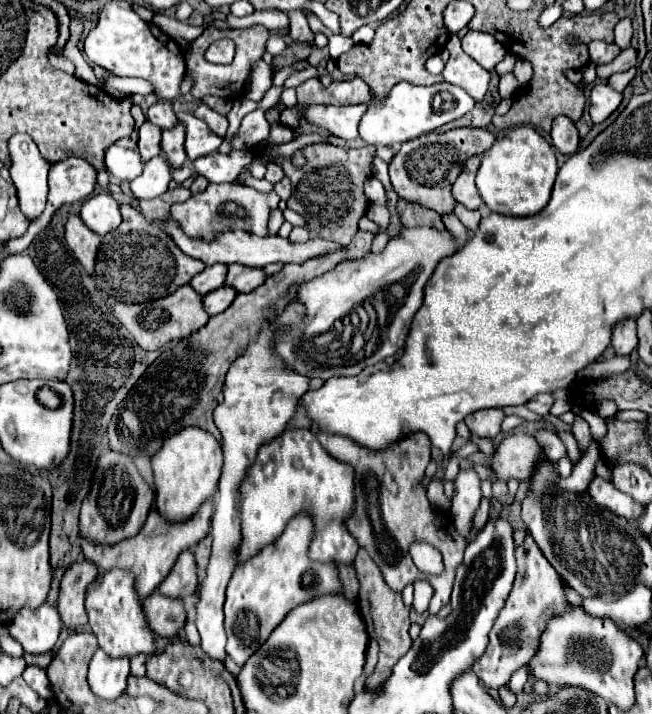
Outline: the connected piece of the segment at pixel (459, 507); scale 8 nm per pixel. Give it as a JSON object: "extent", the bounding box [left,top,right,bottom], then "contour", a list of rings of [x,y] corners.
{"extent":[452,470,480,538],"contour":[[[460,470],[454,480],[454,496],[452,496],[452,520],[462,538],[470,538],[472,534],[472,516],[480,504],[480,478],[474,470]]]}

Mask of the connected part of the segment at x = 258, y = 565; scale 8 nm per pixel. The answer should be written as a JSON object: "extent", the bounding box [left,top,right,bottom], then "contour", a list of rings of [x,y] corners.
{"extent":[224,514,342,666],"contour":[[[300,514],[290,520],[284,534],[274,544],[268,544],[256,556],[234,570],[226,588],[224,614],[228,634],[226,652],[238,666],[246,664],[246,660],[268,640],[270,632],[284,620],[284,616],[292,608],[328,592],[342,592],[336,564],[312,562],[306,556],[310,532],[312,520]]]}

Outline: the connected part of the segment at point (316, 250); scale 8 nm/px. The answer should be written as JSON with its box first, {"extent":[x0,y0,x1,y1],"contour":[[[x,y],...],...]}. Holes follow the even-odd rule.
{"extent":[160,220,344,266],"contour":[[[166,220],[160,224],[160,228],[164,232],[168,232],[172,236],[172,240],[178,244],[178,248],[192,256],[192,258],[198,258],[202,260],[206,266],[212,266],[212,264],[244,264],[244,266],[266,266],[270,262],[296,262],[296,264],[302,264],[306,262],[308,258],[316,258],[316,256],[326,256],[330,252],[338,252],[340,248],[344,248],[342,244],[336,244],[336,242],[328,242],[328,240],[322,240],[320,236],[314,236],[306,242],[292,242],[288,238],[282,238],[282,236],[266,236],[266,238],[260,238],[260,236],[254,236],[246,230],[234,230],[234,232],[224,232],[220,236],[216,236],[212,242],[204,242],[204,240],[198,240],[198,238],[188,238],[178,222],[174,220]],[[222,260],[236,260],[236,262],[222,262]]]}

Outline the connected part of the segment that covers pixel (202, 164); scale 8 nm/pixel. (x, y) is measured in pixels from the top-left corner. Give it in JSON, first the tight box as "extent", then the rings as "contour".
{"extent":[192,150,252,182],"contour":[[[232,150],[228,154],[212,152],[208,156],[200,156],[192,160],[192,170],[206,176],[210,182],[234,182],[240,170],[252,162],[252,154],[248,150]]]}

